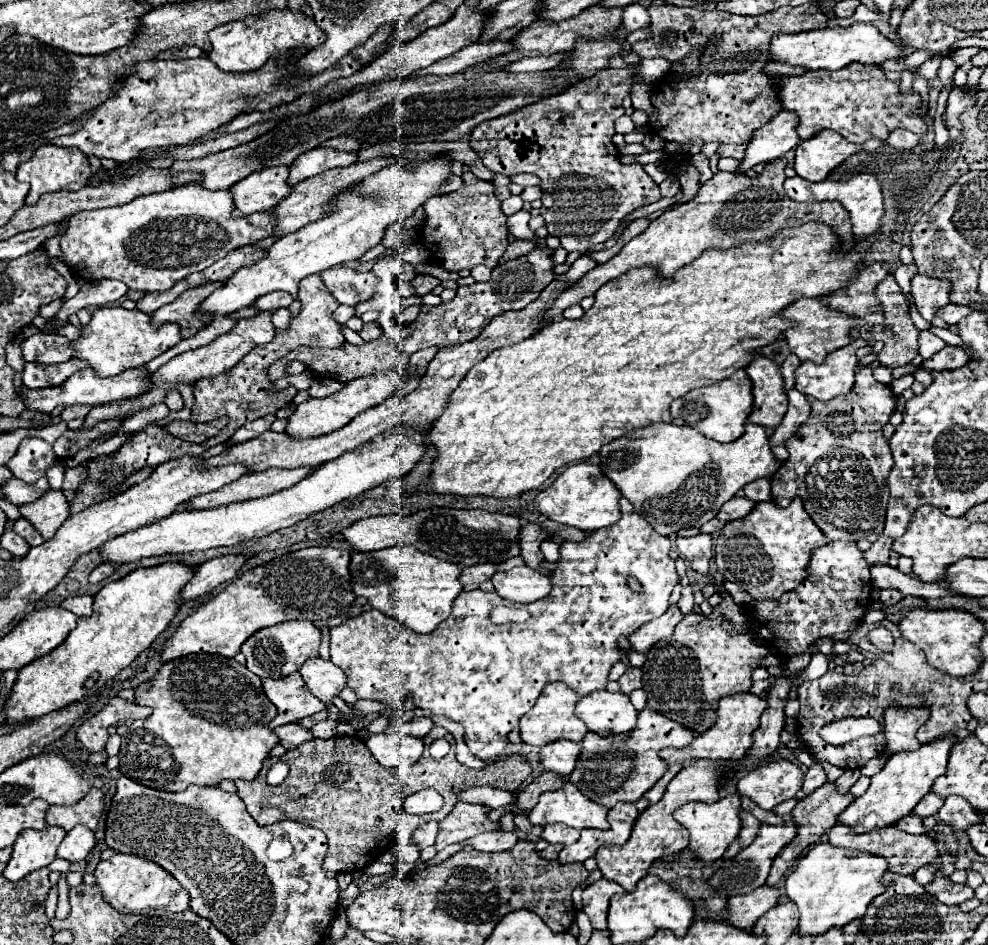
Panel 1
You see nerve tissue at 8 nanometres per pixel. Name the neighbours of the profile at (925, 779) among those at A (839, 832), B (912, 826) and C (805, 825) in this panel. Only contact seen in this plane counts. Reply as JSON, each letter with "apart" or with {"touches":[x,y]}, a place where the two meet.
{"A":{"touches":[863,833]},"B":{"touches":[903,816]},"C":{"touches":[844,809]}}

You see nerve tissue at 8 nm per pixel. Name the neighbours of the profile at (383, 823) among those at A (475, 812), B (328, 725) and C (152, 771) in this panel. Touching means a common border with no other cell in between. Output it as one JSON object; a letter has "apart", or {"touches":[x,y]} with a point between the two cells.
{"A":{"touches":[450,811]},"B":{"touches":[324,739]},"C":{"touches":[257,774]}}

